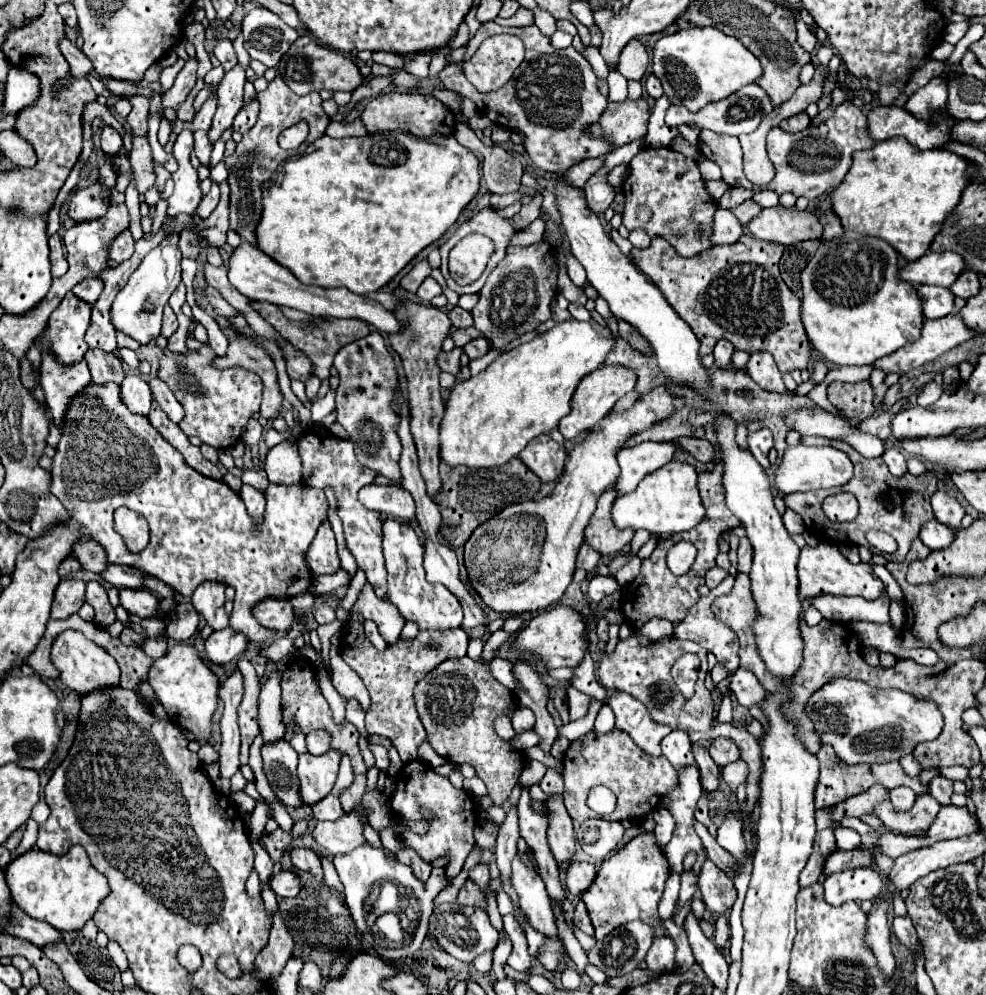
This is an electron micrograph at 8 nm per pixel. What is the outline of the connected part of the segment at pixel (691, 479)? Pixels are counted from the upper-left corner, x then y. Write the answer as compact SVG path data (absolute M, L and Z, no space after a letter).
M668 462L664 468L644 476L634 492L618 496L612 506L612 522L616 528L632 528L632 530L648 530L652 534L678 534L694 528L704 518L704 506L696 488L698 474L694 466L686 462Z

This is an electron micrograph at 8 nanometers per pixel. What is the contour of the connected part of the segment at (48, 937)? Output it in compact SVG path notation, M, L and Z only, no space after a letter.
M18 906L14 910L14 920L16 920L16 924L12 924L8 928L8 932L12 932L12 936L30 940L32 944L36 944L40 948L44 948L48 944L64 942L62 934L56 928L52 928L48 922L40 922L40 920L34 920L34 918L26 916Z

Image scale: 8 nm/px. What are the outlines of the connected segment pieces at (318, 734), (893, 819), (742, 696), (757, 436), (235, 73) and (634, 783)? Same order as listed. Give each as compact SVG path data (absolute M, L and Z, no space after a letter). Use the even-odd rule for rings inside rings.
M314 730L306 736L306 744L308 744L310 754L320 756L320 754L328 752L328 748L332 748L332 734L324 732L324 730Z
M930 794L918 796L916 804L910 812L894 812L892 804L888 800L882 804L884 806L874 810L874 814L880 816L880 820L884 822L886 828L890 828L892 832L898 832L898 834L926 832L930 828L930 824L934 822L938 810L940 810L940 804L936 800L932 800Z
M738 668L732 676L732 682L730 682L730 690L734 692L738 704L742 706L754 706L754 704L760 704L766 696L766 690L764 686L758 682L758 678L748 672L748 670L742 670Z
M760 428L756 432L748 434L748 448L752 450L754 458L768 470L770 462L768 462L768 452L774 446L774 436L768 428Z
M234 66L222 78L222 82L218 86L218 110L216 110L214 120L212 120L212 126L208 130L208 138L212 140L212 144L228 128L232 128L232 122L234 122L238 110L242 108L244 82L246 82L246 76L244 76L244 70L240 66Z
M612 730L606 736L598 736L594 732L584 734L574 740L564 754L564 804L574 818L576 824L582 824L588 818L600 818L594 810L588 810L586 798L594 786L606 786L616 794L616 810L610 816L602 816L608 820L640 820L646 814L654 812L660 800L678 784L678 772L664 758L652 758L642 748L636 748L636 742L620 730Z

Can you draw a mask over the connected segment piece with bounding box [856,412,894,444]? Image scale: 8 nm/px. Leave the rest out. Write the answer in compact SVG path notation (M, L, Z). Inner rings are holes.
M882 414L882 416L878 416L878 418L868 418L868 420L864 420L864 422L860 422L856 428L860 428L860 432L868 432L868 434L872 434L872 436L878 436L880 440L884 440L884 444L888 442L888 438L890 438L890 420L892 420L894 416L892 414Z

